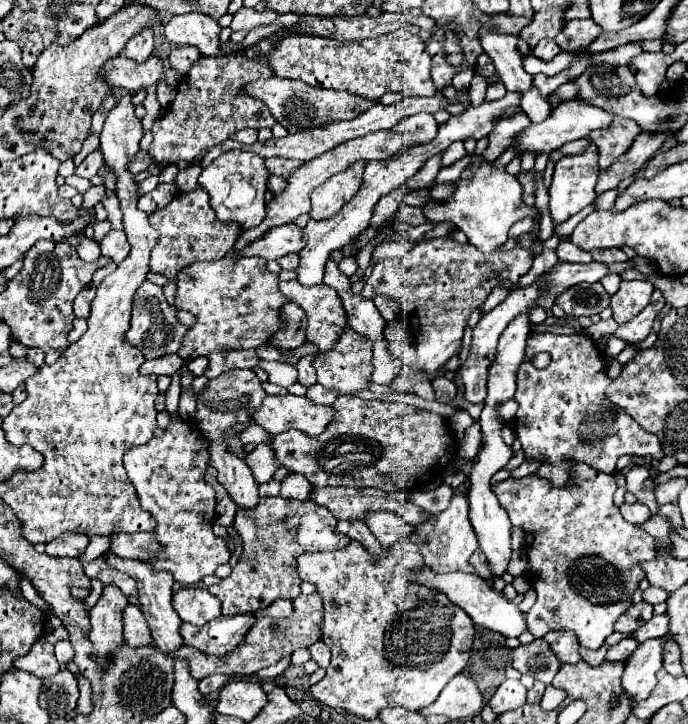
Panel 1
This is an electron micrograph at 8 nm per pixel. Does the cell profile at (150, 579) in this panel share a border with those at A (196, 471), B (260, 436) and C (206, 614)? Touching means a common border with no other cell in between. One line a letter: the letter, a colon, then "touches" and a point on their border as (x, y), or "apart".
A: touches (161, 571)
B: apart
C: touches (175, 610)

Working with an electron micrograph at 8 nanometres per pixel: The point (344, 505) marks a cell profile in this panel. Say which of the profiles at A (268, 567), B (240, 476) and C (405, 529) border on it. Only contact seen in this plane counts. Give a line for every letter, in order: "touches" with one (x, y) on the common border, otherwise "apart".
A: touches (326, 508)
B: apart
C: touches (391, 511)

